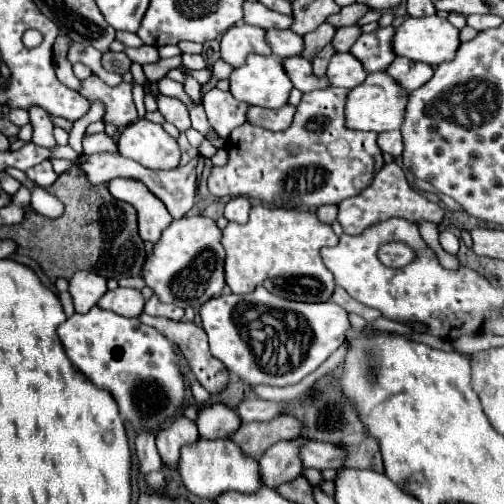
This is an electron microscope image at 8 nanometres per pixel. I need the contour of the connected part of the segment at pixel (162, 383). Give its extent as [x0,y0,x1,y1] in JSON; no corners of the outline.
[57,307,185,433]

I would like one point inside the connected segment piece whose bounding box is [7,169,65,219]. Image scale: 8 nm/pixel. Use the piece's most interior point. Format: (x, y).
(42, 201)

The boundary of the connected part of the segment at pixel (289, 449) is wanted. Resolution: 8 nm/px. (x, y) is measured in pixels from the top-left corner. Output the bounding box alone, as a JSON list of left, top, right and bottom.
[259,437,305,487]

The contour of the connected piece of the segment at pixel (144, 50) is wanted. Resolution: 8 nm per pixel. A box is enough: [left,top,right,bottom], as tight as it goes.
[123,45,159,65]

